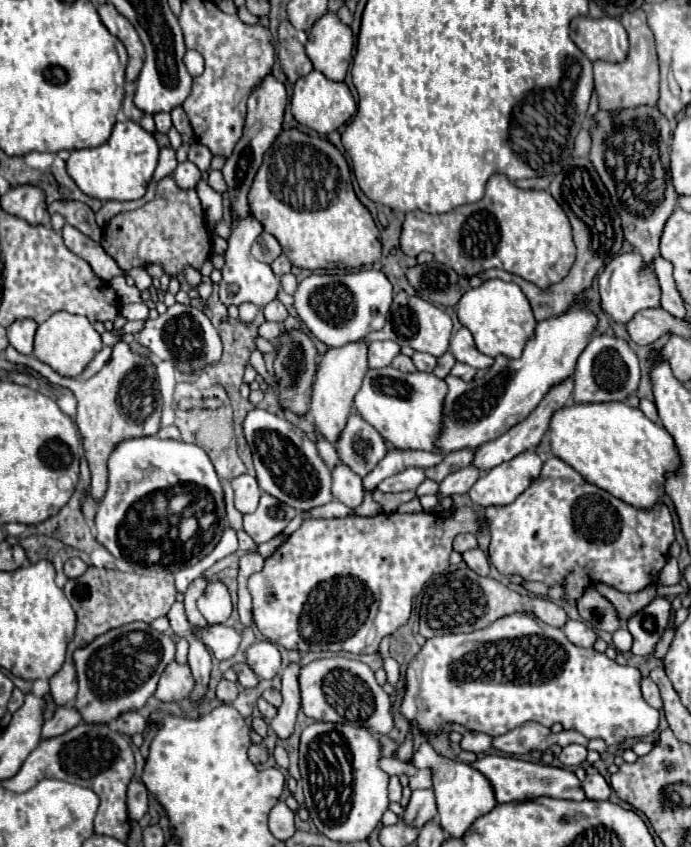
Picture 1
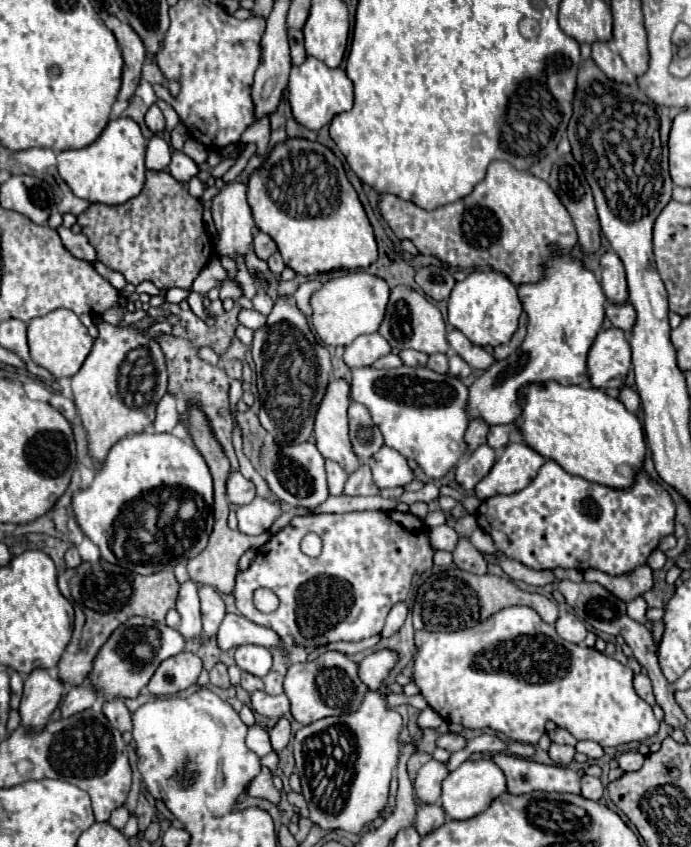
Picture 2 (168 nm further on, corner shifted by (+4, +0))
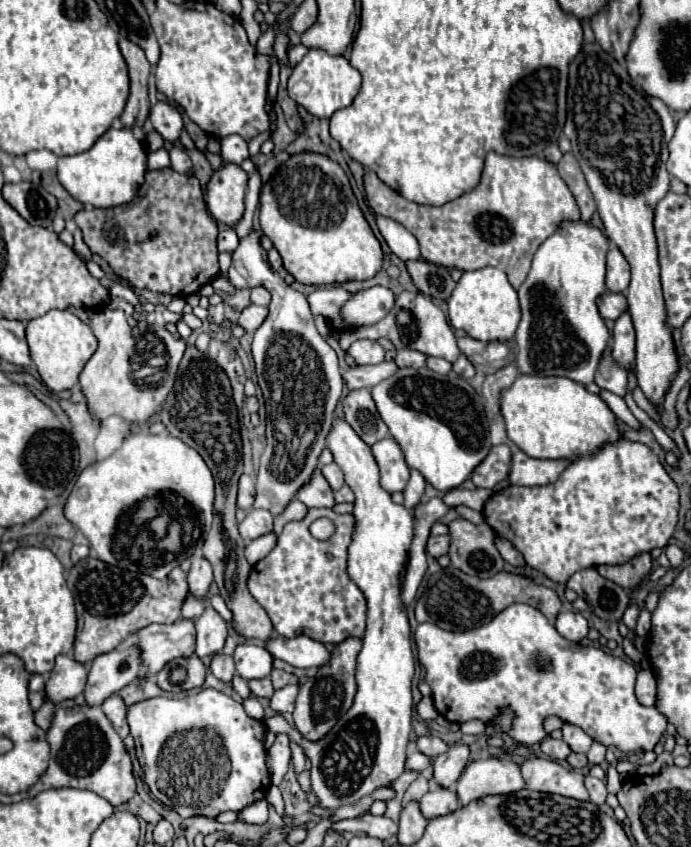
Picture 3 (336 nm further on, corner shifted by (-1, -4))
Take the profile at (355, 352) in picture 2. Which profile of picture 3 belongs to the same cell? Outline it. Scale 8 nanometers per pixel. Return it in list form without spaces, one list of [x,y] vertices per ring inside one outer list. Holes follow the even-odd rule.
[[[360,339],[354,341],[348,349],[348,355],[356,361],[356,365],[376,365],[384,361],[384,347],[378,341],[370,341],[370,339]]]

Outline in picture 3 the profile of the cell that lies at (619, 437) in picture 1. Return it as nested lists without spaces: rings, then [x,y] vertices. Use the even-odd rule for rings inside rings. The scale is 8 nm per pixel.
[[[518,375],[514,385],[502,393],[502,417],[506,423],[508,437],[528,455],[536,459],[576,459],[584,455],[594,455],[602,447],[616,443],[622,439],[622,431],[618,429],[616,415],[602,401],[600,395],[590,393],[584,385],[568,379],[568,377],[534,377],[534,375]]]

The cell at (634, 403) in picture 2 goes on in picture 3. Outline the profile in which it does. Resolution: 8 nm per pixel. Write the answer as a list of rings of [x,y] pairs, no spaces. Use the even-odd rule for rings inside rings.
[[[610,349],[604,353],[598,371],[596,371],[596,385],[600,389],[608,389],[620,397],[624,397],[628,393],[628,379],[626,379],[626,371],[620,369],[616,365],[616,361],[610,357]]]

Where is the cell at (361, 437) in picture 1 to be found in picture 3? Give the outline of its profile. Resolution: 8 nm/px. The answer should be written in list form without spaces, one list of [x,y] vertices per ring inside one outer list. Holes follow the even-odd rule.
[[[356,389],[346,395],[344,419],[350,423],[350,427],[366,445],[374,445],[388,437],[388,427],[378,417],[376,405],[368,389]]]

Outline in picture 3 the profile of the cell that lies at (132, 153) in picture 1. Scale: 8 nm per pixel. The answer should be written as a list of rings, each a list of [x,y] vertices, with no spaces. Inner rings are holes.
[[[108,129],[94,145],[92,149],[70,155],[70,157],[60,157],[58,159],[58,179],[64,185],[64,189],[80,203],[84,205],[94,205],[98,209],[108,209],[108,207],[118,207],[126,205],[134,199],[136,191],[144,183],[144,173],[148,169],[148,159],[146,159],[146,149],[142,141],[136,139],[132,129]]]

